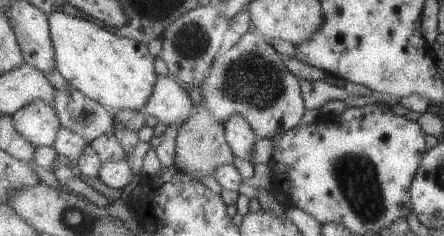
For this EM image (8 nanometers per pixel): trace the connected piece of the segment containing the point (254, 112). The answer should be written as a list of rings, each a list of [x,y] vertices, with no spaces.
[[[252,30],[242,35],[238,42],[225,52],[219,53],[215,58],[215,63],[211,67],[211,75],[205,81],[202,92],[205,105],[207,105],[213,117],[217,117],[219,121],[224,123],[232,115],[239,113],[251,123],[251,127],[255,129],[259,138],[271,140],[271,137],[275,137],[275,135],[295,129],[305,115],[306,105],[299,77],[293,75],[293,72],[285,67],[284,55],[279,53],[268,41],[268,38],[257,35]]]

